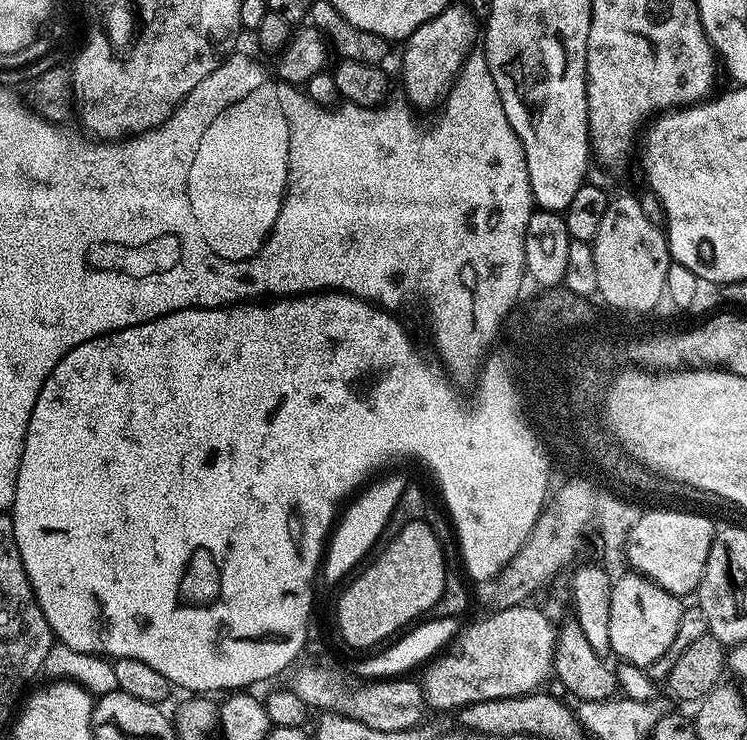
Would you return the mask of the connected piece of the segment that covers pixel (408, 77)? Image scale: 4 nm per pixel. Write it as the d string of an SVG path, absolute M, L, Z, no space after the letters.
M453 2L442 14L430 18L414 34L403 41L404 57L400 60L400 76L404 79L404 92L416 108L432 108L443 105L448 92L455 84L468 55L478 44L478 22L472 16L471 7Z

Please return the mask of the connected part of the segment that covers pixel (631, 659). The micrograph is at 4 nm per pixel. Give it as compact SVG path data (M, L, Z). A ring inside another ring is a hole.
M628 570L625 576L616 576L610 594L610 646L613 653L624 652L623 659L627 663L647 669L670 650L684 609L681 597L670 594L635 570Z

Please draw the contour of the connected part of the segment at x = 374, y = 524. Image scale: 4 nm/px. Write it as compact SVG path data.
M392 472L388 476L376 481L372 486L367 485L346 507L337 526L333 529L328 540L324 561L322 564L322 578L328 582L343 581L348 573L360 560L368 555L368 550L377 541L378 536L389 521L394 506L402 491L407 488L408 478L400 472Z

